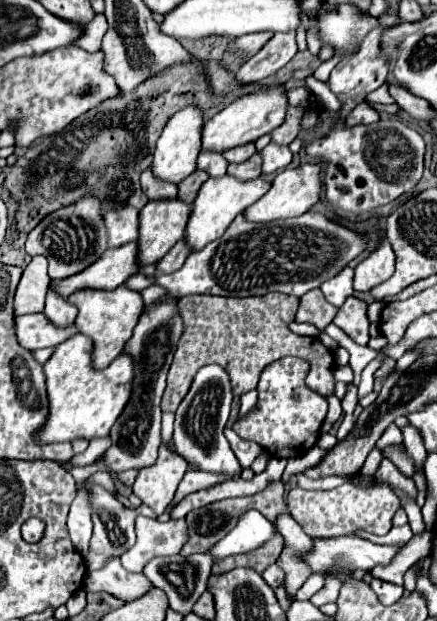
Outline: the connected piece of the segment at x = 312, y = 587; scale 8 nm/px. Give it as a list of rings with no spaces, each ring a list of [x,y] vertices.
[[[310,575],[308,581],[298,589],[296,599],[298,599],[298,601],[306,601],[306,599],[310,599],[320,587],[322,587],[322,577],[320,577],[320,575]]]

